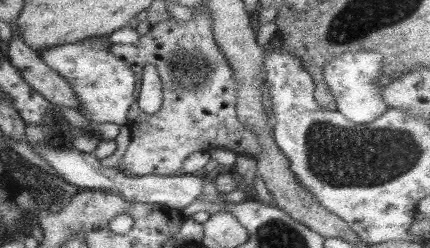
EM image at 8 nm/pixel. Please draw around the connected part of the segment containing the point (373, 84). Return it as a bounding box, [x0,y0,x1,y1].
[323,51,386,124]

